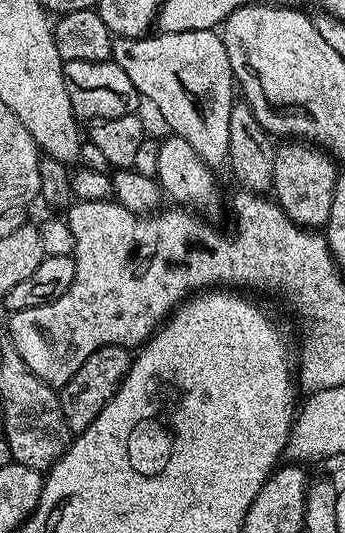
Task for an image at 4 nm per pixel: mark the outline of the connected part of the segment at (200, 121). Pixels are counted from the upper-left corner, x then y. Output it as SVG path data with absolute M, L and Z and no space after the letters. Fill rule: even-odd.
M195 30L194 32L161 32L146 34L140 38L117 38L113 42L112 61L135 82L137 91L146 101L149 100L161 111L161 116L170 124L172 135L187 138L191 146L210 165L224 165L229 159L229 127L231 110L235 103L233 88L233 67L227 58L225 43L213 30Z

